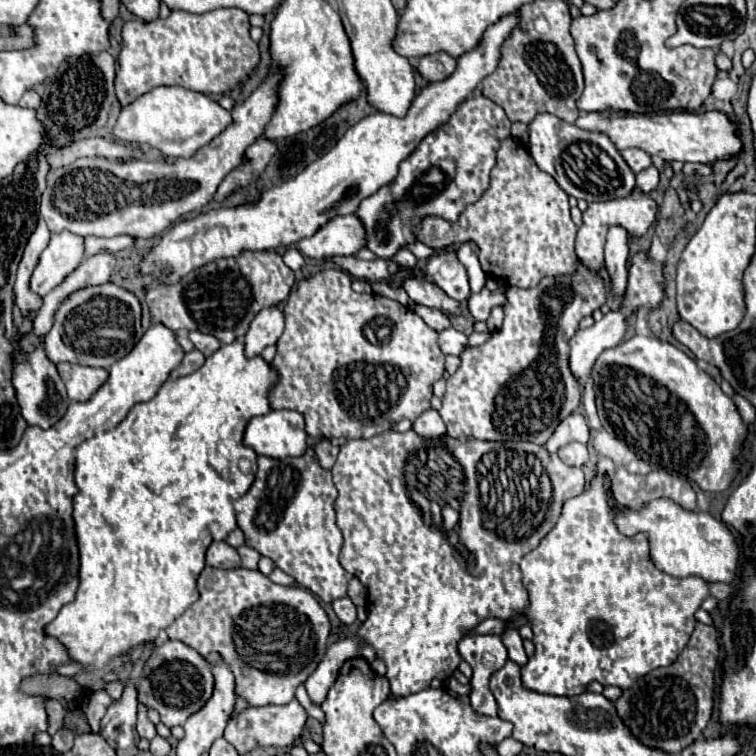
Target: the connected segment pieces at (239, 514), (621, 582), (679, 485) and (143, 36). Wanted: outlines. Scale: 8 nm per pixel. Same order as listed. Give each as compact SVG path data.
M310 450L310 464L304 456L282 460L258 456L256 480L234 504L238 526L246 534L246 546L272 558L280 570L324 602L346 596L348 578L352 578L338 562L342 532L336 526L336 496L330 470L324 470Z
M600 458L598 474L590 488L564 504L554 530L536 550L520 560L522 582L530 594L526 618L532 624L536 646L534 654L522 666L522 684L528 690L554 696L578 696L586 692L588 684L594 680L602 686L630 688L638 678L654 668L670 666L678 658L696 626L694 612L708 596L708 582L702 578L674 578L658 570L648 558L644 534L626 538L618 532L610 516L610 506L606 502L608 492L604 488L604 472L612 476L614 468L610 458Z
M618 468L614 478L614 498L630 508L640 508L654 498L672 498L686 510L696 508L696 492L688 480L682 480L666 470L654 470L646 476L630 474L626 468Z
M218 8L206 14L190 14L186 10L172 10L172 14L162 20L152 22L126 22L122 28L124 48L118 56L118 74L116 74L116 96L120 104L128 104L134 98L156 86L182 86L188 90L204 92L204 94L224 94L232 90L236 84L244 82L250 70L258 64L260 52L258 44L248 34L248 14L238 8Z

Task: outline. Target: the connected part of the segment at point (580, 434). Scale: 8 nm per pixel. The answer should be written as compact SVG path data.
M572 412L570 416L566 416L558 428L554 430L554 434L550 436L550 440L546 442L546 450L548 452L556 452L560 446L568 444L568 442L582 442L586 444L590 438L590 430L586 424L586 418L578 412Z

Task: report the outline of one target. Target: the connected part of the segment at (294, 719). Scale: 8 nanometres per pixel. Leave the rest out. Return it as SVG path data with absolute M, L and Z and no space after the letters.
M292 700L286 706L262 706L262 708L244 708L242 712L234 714L224 730L224 738L240 752L252 752L258 746L294 746L294 742L302 736L304 728L306 728L306 720L308 720L308 712L300 706L298 700Z

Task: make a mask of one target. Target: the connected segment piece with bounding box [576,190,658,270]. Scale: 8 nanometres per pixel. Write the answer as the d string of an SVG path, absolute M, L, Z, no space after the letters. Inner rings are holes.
M632 190L632 194L628 198L620 198L620 200L608 200L608 202L596 202L590 204L588 210L584 212L584 224L578 230L576 236L576 254L578 258L592 270L600 270L604 264L604 242L606 242L606 232L612 224L620 224L624 226L632 238L640 238L648 232L648 228L654 224L656 220L656 202L646 196L640 190Z

